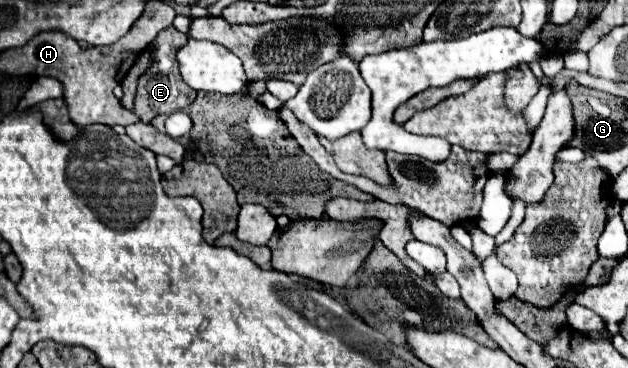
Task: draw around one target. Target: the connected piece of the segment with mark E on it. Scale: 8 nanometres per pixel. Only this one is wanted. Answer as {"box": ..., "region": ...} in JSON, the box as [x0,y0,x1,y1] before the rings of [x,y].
{"box":[135,26,197,124],"region":[[[173,26],[159,32],[159,36],[155,38],[155,52],[153,52],[153,64],[149,68],[149,72],[145,72],[139,78],[139,88],[137,88],[137,98],[135,98],[135,114],[141,118],[141,122],[149,124],[155,116],[159,114],[171,114],[175,110],[183,110],[185,106],[189,106],[197,92],[193,88],[189,88],[181,74],[179,74],[179,62],[177,62],[177,50],[183,48],[187,44],[187,34],[175,30]]]}

